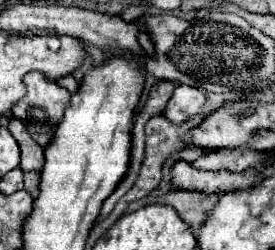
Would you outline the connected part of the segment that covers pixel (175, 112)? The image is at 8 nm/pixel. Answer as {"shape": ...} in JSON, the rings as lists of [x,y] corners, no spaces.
{"shape":[[[177,85],[171,99],[167,101],[163,115],[175,125],[185,123],[201,113],[205,99],[207,99],[205,91],[201,91],[201,89],[189,87],[189,85]]]}

